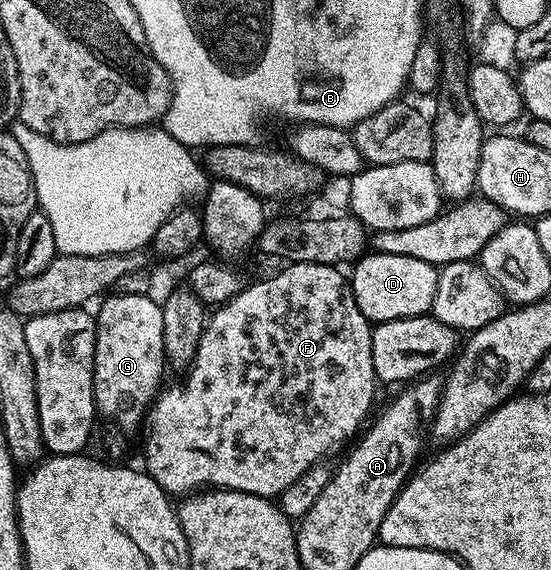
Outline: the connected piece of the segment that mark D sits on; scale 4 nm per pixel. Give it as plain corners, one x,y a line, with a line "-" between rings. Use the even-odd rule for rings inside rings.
370,252
363,255
353,268
354,273
348,276
348,287
354,293
356,306
367,320
381,322
412,318
427,315
433,309
440,279
439,269
435,265
404,254

